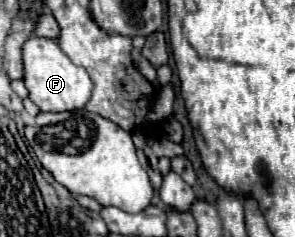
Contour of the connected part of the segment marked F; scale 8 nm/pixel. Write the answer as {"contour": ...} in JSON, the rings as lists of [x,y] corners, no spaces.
{"contour":[[[30,36],[22,46],[24,58],[24,84],[30,92],[30,100],[42,112],[66,112],[80,110],[92,96],[92,80],[82,66],[76,66],[58,46],[56,40]]]}

